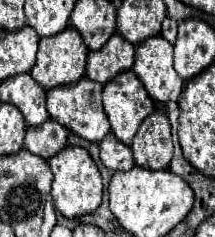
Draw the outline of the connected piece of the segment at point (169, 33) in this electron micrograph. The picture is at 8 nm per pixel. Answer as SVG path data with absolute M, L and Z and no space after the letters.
M166 18L164 22L162 22L162 36L168 40L168 42L174 42L176 40L176 20L174 18Z

